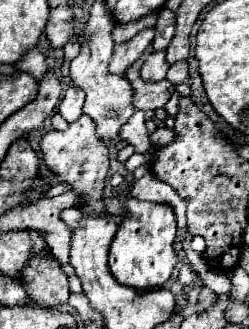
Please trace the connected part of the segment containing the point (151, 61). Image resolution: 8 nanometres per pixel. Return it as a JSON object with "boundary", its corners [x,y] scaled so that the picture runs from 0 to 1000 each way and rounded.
{"boundary":[[[635,155],[635,161],[610,161],[578,185],[578,198],[562,210],[562,234],[594,252],[635,252],[667,234],[667,216],[675,216],[675,191],[659,179],[659,155]]]}

